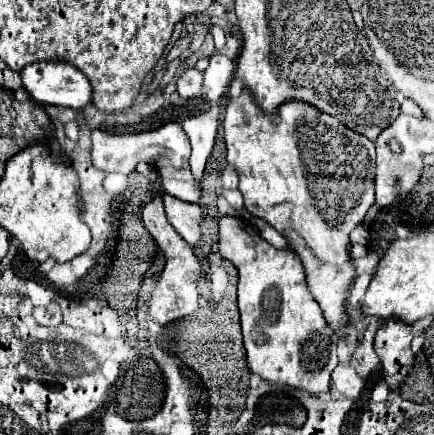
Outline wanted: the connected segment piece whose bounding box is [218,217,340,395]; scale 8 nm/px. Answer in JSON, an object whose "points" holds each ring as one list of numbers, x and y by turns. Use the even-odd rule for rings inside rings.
{"points":[[220,217,218,231,220,231,220,241,218,241,220,255,232,261,240,275,238,309,240,309,242,335,244,335,244,347,246,347,250,371,258,373,262,379,270,383,284,383,296,389,304,389,312,395,320,395,328,391,330,373,338,365,336,347,340,337,328,327,328,323,324,323,324,313,320,311,320,305,316,303,316,299,312,299,312,293,304,283,304,265,296,259,296,253,292,253,290,249,272,247,242,217]]}

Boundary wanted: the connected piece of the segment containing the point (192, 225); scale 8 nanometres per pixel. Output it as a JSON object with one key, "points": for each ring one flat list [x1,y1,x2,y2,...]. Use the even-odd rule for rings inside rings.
{"points":[[164,195,164,207,166,207,166,217,172,223,172,227,190,243,200,241,200,205,198,203,188,203,172,195]]}

